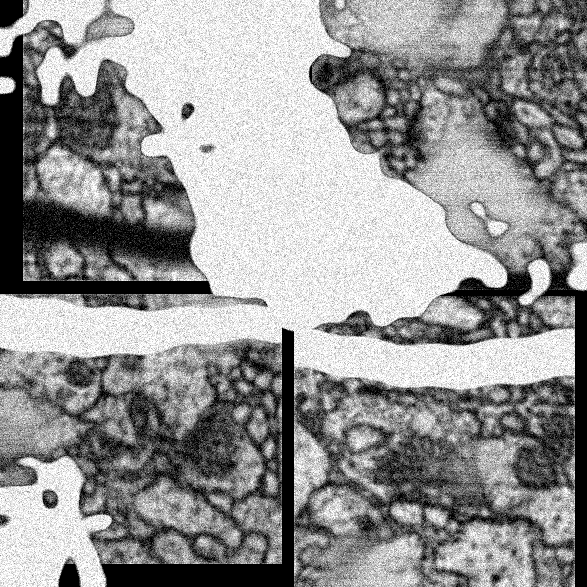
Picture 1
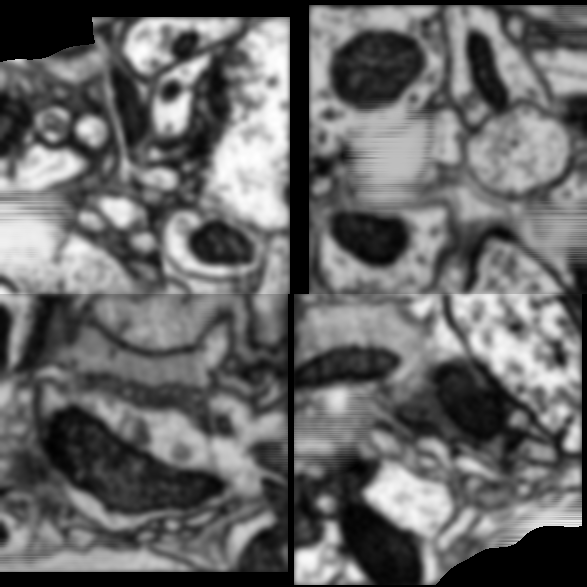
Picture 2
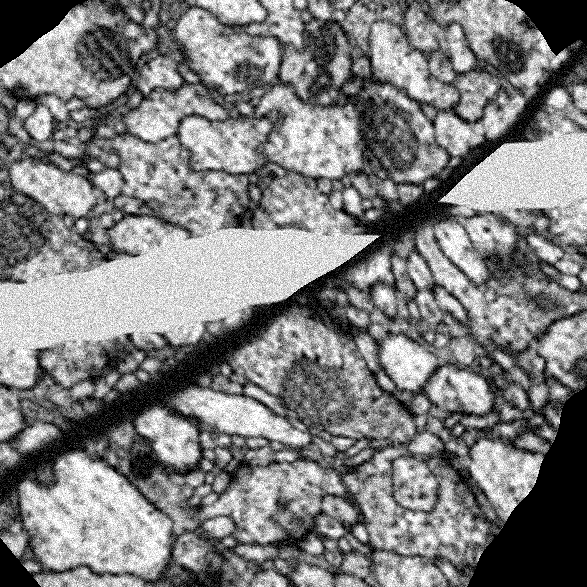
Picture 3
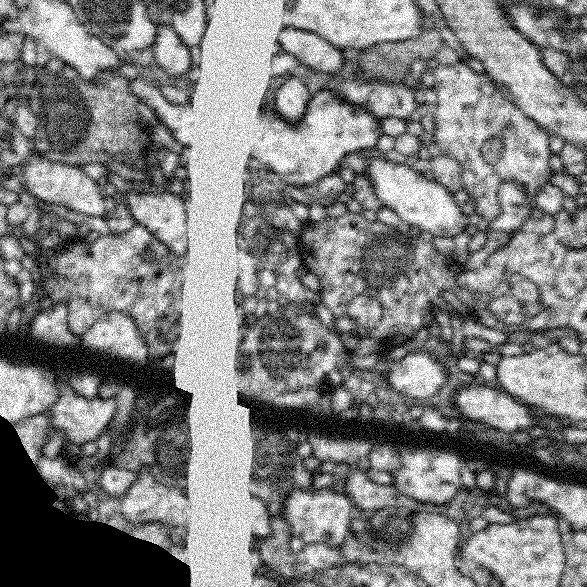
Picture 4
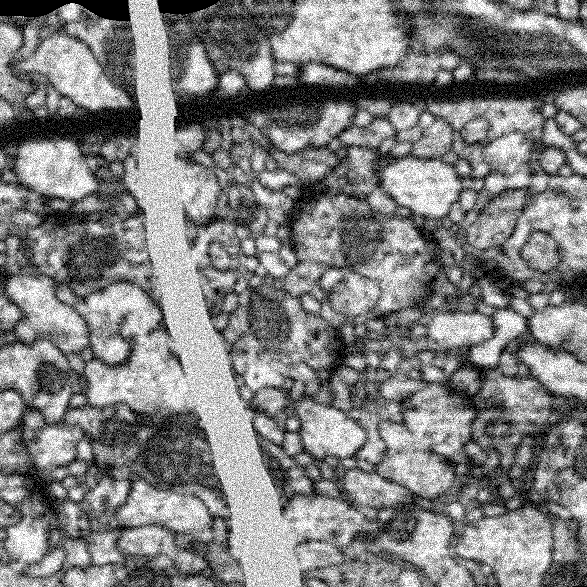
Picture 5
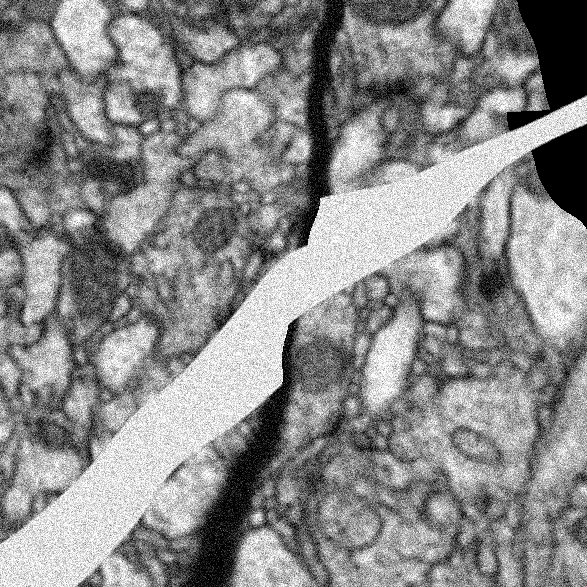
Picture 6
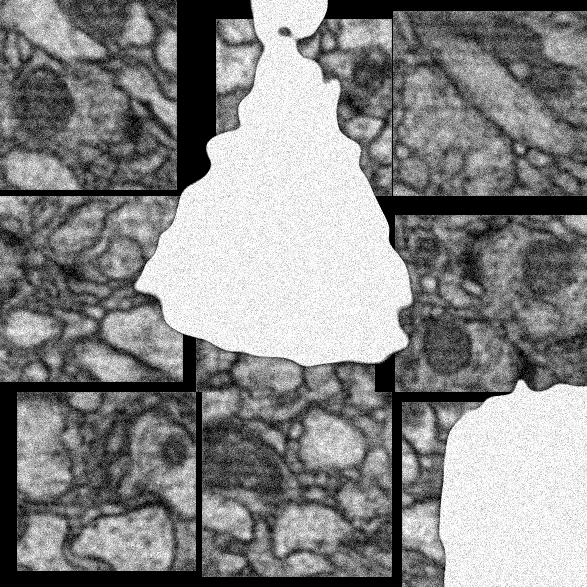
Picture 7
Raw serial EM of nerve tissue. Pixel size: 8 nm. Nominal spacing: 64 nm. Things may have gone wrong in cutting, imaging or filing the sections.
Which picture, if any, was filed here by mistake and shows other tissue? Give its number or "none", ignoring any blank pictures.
2

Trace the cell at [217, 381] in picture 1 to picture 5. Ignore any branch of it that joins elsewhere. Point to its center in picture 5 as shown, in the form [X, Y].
[270, 401]

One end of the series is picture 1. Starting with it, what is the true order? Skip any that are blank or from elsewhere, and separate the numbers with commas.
1, 3, 6, 4, 7, 5

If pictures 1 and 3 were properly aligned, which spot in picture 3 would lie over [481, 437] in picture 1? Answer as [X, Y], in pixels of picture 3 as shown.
[536, 344]

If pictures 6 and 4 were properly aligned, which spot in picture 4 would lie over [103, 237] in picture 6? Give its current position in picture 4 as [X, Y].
[159, 425]

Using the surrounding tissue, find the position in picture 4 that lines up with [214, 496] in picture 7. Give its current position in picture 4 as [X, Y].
[173, 486]

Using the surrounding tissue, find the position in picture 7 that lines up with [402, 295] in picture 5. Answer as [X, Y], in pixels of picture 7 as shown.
[585, 321]

